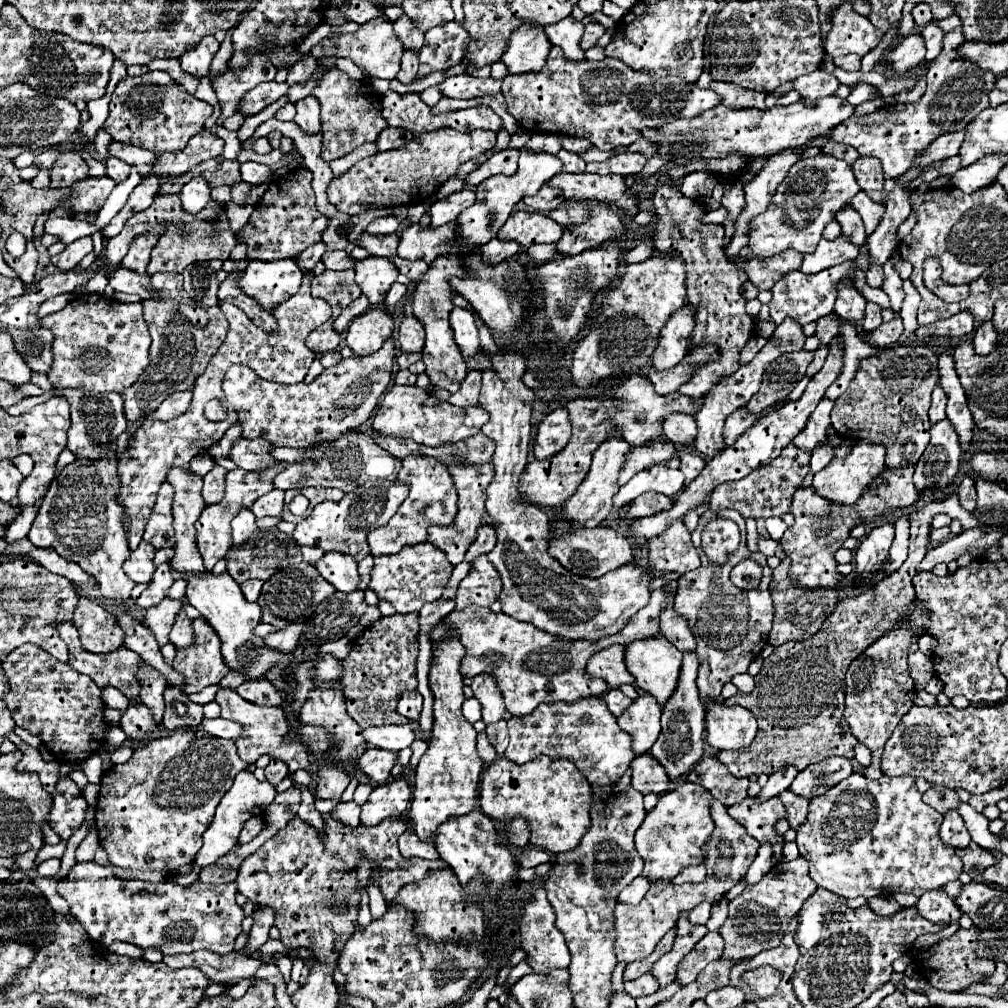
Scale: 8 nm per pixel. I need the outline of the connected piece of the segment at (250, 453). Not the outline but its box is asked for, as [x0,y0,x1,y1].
[229,438,277,472]

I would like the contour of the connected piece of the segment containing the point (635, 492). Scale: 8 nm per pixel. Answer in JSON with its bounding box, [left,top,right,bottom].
[613,464,685,508]

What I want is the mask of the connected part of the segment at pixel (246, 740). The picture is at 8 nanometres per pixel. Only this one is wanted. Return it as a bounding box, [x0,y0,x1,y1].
[215,688,309,772]

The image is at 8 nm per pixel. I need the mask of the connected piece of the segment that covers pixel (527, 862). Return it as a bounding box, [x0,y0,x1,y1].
[517,848,551,866]

